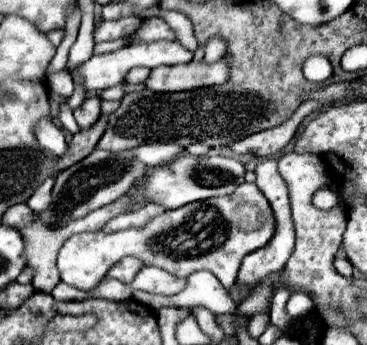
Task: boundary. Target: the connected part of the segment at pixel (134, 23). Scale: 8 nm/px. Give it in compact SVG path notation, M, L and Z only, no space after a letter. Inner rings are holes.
M136 16L112 20L112 22L102 22L102 24L98 26L98 30L94 30L94 42L130 36L130 34L134 34L134 32L140 28L142 22L144 22L144 20L142 20L142 18L136 18Z

